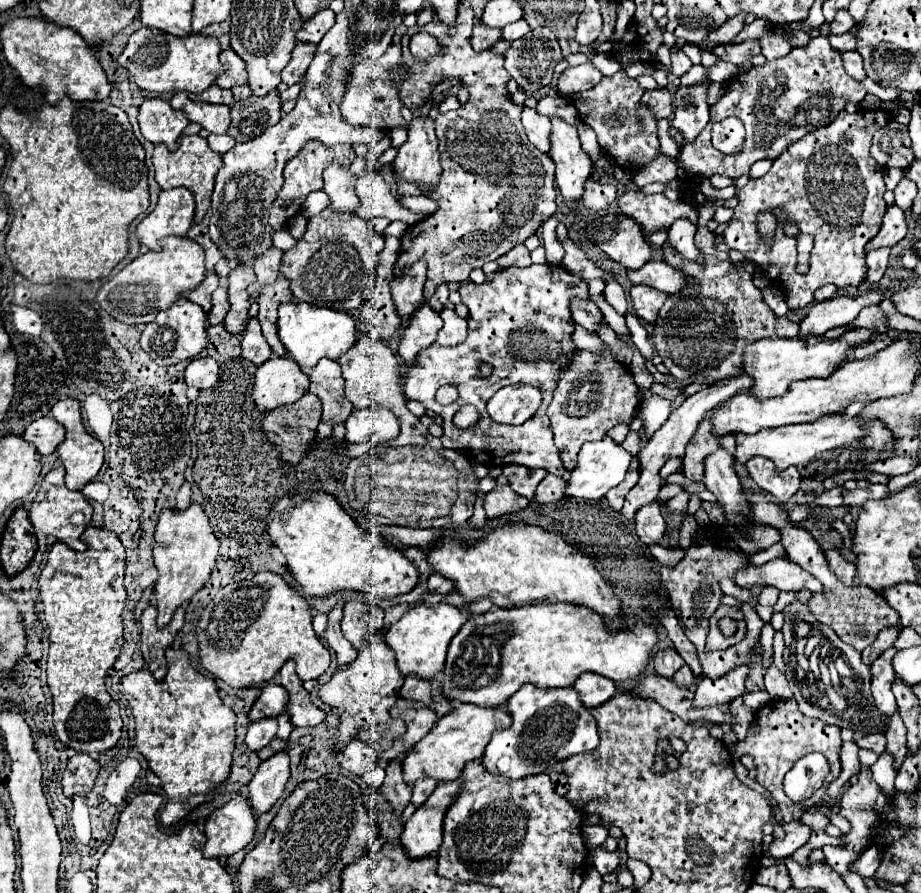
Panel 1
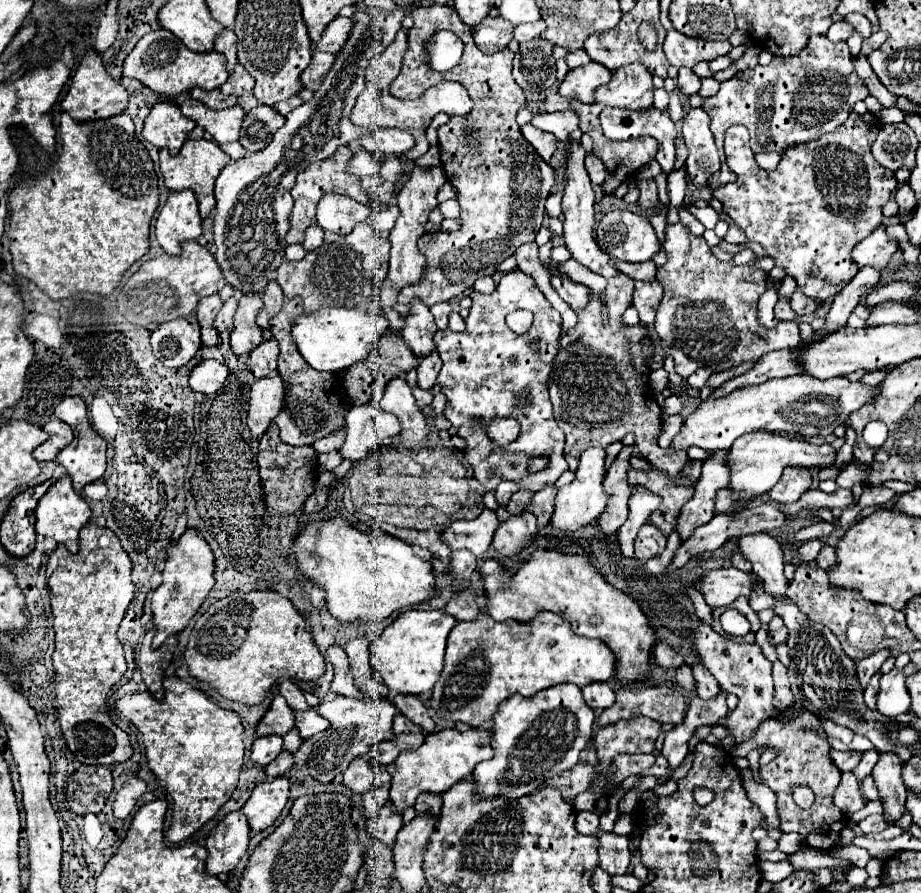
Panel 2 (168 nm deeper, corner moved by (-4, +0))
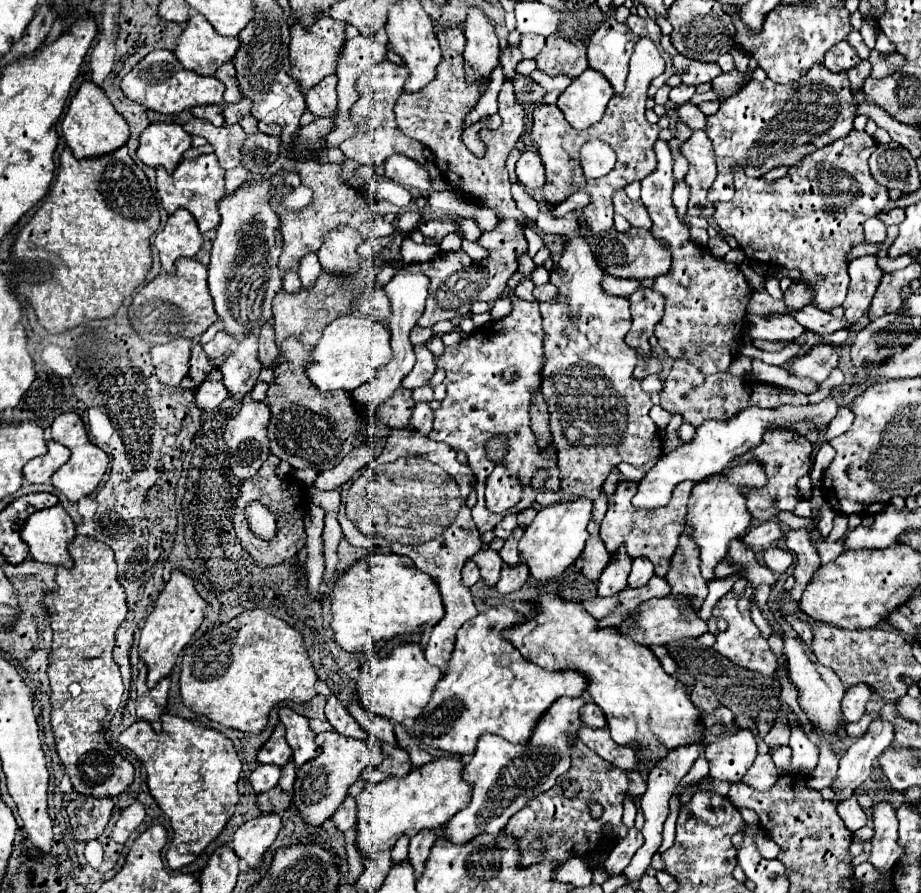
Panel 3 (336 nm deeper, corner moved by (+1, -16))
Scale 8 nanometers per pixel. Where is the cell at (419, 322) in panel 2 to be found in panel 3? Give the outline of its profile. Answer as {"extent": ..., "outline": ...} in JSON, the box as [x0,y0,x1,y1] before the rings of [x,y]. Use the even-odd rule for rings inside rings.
{"extent":[402,346,436,390],"outline":[[[414,346],[414,352],[416,352],[416,364],[412,372],[402,380],[402,386],[408,390],[426,386],[436,370],[436,358],[426,346]]]}

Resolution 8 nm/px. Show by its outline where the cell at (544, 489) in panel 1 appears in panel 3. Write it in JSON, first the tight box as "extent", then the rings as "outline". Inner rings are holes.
{"extent":[500,528,524,566],"outline":[[[516,528],[510,538],[504,542],[504,548],[500,550],[500,556],[502,556],[502,562],[504,566],[514,566],[514,564],[520,564],[520,554],[518,554],[518,540],[520,536],[524,534],[524,528]]]}

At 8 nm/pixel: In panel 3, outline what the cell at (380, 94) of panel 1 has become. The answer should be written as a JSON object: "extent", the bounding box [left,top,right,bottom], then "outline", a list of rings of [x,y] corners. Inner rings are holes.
{"extent":[340,62,424,166],"outline":[[[380,62],[372,66],[368,72],[364,72],[358,78],[358,90],[360,90],[360,100],[352,106],[350,116],[358,124],[358,134],[344,144],[340,144],[340,150],[344,152],[346,158],[356,160],[358,164],[370,164],[370,166],[380,166],[388,156],[392,154],[406,154],[414,158],[416,162],[424,164],[422,152],[410,152],[410,138],[398,130],[395,114],[392,106],[395,105],[399,96],[403,93],[403,86],[409,76],[406,66],[396,66],[392,62]]]}

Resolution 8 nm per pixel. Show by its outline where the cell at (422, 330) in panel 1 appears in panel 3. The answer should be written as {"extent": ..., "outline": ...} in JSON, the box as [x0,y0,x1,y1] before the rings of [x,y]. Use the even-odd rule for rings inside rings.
{"extent":[408,402,432,436],"outline":[[[418,402],[414,412],[412,412],[412,420],[408,422],[408,428],[420,432],[422,436],[428,436],[432,430],[432,408],[426,402]]]}

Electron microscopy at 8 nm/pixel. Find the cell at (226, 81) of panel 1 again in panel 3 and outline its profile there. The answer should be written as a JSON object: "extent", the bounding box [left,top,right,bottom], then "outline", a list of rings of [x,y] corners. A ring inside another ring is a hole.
{"extent":[224,98,252,124],"outline":[[[242,98],[238,104],[226,104],[226,110],[224,110],[226,124],[240,122],[244,116],[250,114],[250,108],[252,108],[252,100],[248,100],[248,98]]]}

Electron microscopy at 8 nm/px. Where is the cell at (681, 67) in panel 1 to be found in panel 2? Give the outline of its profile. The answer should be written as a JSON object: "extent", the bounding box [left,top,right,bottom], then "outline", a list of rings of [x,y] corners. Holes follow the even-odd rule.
{"extent":[677,68,701,96],"outline":[[[679,68],[679,76],[677,76],[677,86],[685,96],[693,96],[699,92],[701,88],[701,80],[699,76],[691,70],[691,68]]]}

